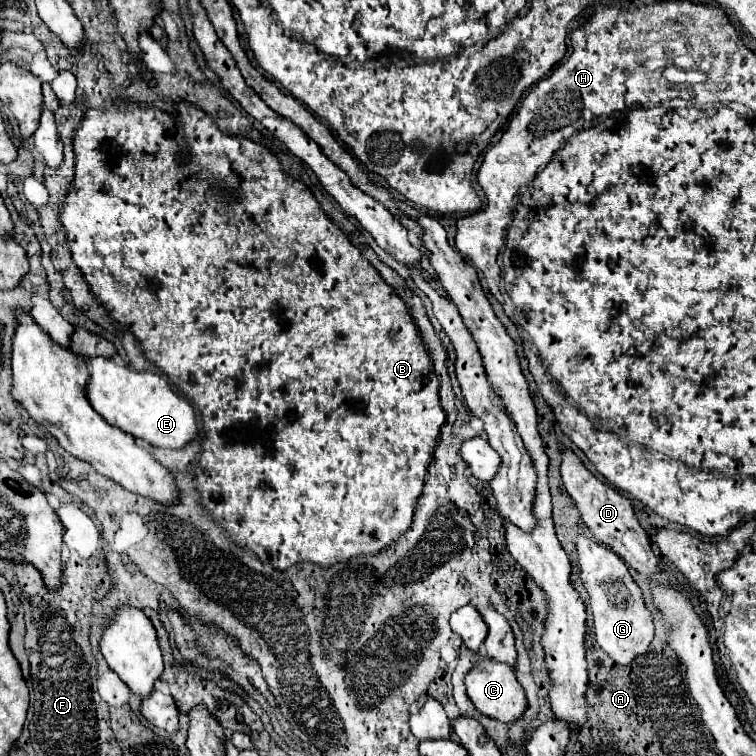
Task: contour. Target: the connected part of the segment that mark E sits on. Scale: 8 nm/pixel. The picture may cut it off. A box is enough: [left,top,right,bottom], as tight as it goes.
[87,358,197,448]

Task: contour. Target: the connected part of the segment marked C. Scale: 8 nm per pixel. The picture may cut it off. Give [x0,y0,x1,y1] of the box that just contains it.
[465,654,527,722]

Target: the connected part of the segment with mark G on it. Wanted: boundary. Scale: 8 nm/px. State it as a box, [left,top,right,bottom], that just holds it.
[575,534,653,666]

